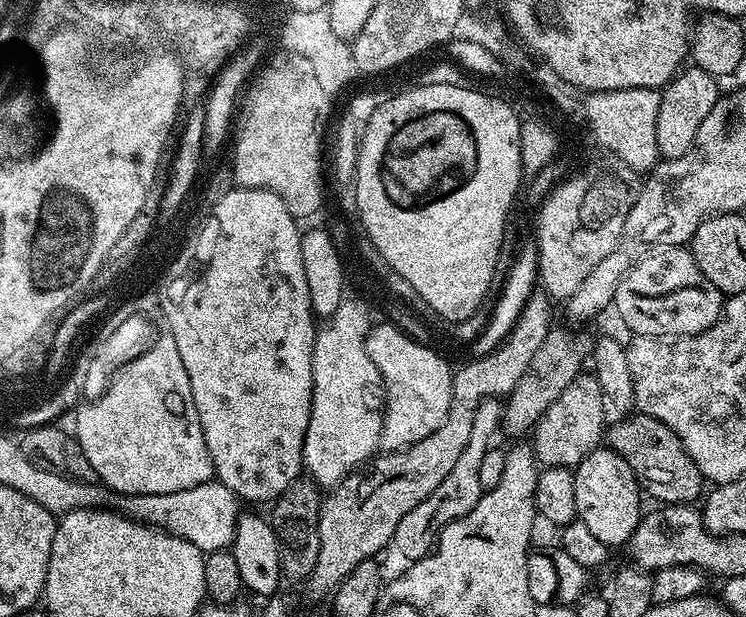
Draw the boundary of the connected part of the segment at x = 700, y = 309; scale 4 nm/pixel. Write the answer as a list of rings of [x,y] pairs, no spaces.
[[[662,278],[662,296],[640,296],[632,294],[620,284],[616,291],[614,312],[624,319],[629,333],[637,336],[658,336],[675,338],[677,336],[697,336],[705,332],[714,322],[719,320],[724,311],[726,297],[718,290],[718,286],[702,286],[700,290],[682,290],[664,294],[664,278]]]

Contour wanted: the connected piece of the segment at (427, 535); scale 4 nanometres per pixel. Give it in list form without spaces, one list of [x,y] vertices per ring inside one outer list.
[[[473,430],[470,434],[470,442],[466,442],[466,450],[462,450],[458,462],[454,462],[454,467],[450,469],[450,474],[446,474],[446,478],[438,482],[434,494],[418,502],[418,506],[414,506],[414,510],[410,510],[410,514],[406,514],[402,522],[398,522],[398,530],[392,536],[392,544],[406,559],[413,560],[412,562],[423,560],[435,549],[440,531],[447,524],[474,510],[474,506],[486,491],[482,482],[478,482],[478,469],[482,466],[482,454],[486,454],[489,446],[489,440],[480,437],[479,431]]]

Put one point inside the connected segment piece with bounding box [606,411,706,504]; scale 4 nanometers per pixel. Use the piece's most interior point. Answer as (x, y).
(656, 457)

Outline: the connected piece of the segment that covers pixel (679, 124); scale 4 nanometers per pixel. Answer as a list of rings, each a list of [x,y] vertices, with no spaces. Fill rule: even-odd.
[[[695,66],[685,67],[664,85],[660,92],[661,105],[658,106],[657,126],[655,127],[657,150],[664,160],[673,160],[686,154],[686,150],[690,150],[698,134],[698,126],[702,126],[706,114],[714,110],[716,101],[721,99],[721,96],[722,89],[717,77]]]

